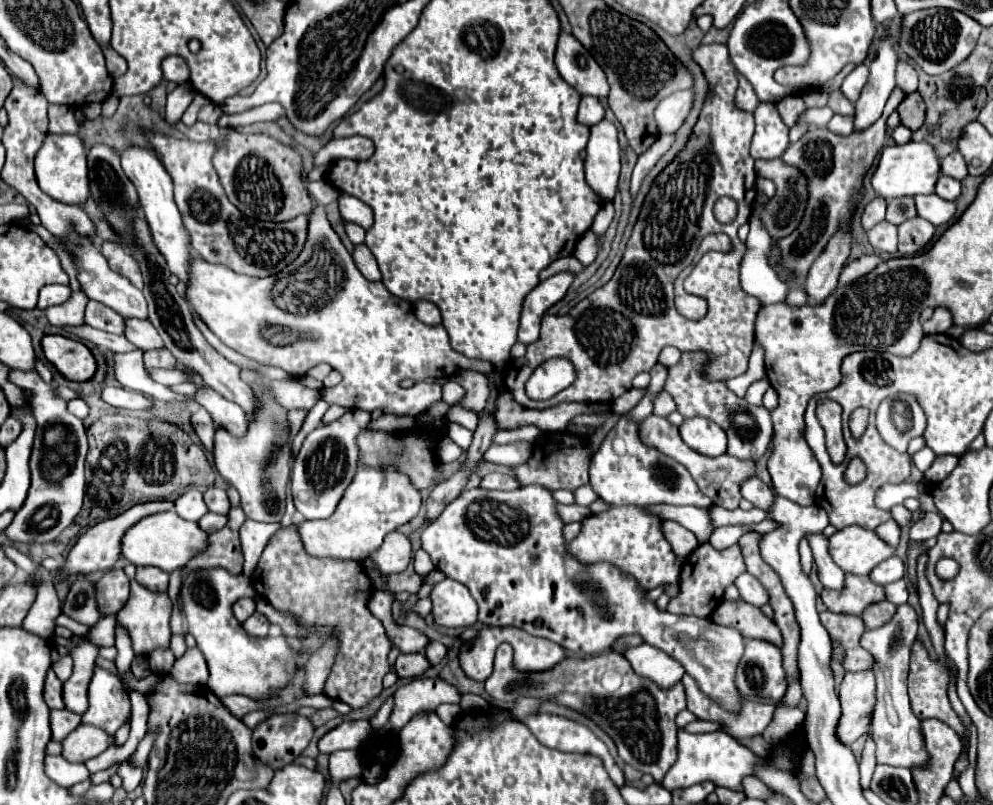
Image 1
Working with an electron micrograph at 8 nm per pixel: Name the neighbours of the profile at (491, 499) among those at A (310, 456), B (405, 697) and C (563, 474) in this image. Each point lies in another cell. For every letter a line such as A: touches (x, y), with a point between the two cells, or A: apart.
A: apart
B: apart
C: touches (538, 484)

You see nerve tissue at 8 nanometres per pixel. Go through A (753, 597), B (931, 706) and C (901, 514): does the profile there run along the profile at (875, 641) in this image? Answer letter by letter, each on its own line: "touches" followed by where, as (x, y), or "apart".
A: apart
B: touches (907, 685)
C: apart

